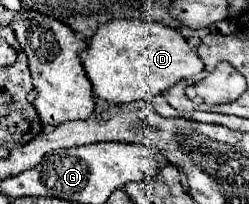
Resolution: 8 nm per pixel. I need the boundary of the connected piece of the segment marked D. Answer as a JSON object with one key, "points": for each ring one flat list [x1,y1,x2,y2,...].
{"points":[[112,20,90,38,88,48,82,50,80,60,100,100,126,104,136,100,150,100,182,78,190,78,204,70,200,56,188,46,186,38,164,24,144,20]]}

